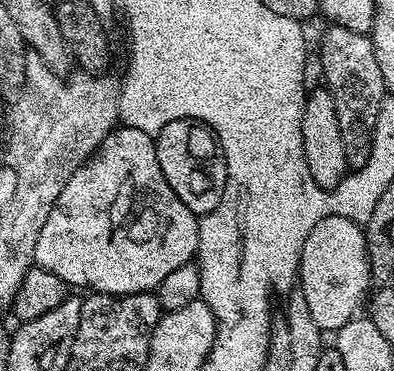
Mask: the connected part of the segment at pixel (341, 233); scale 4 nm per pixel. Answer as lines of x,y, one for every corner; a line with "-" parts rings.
325,217
308,231
298,260
297,284
300,286
312,323
324,331
344,327
363,308
372,289
370,264
366,254
366,234
357,221

